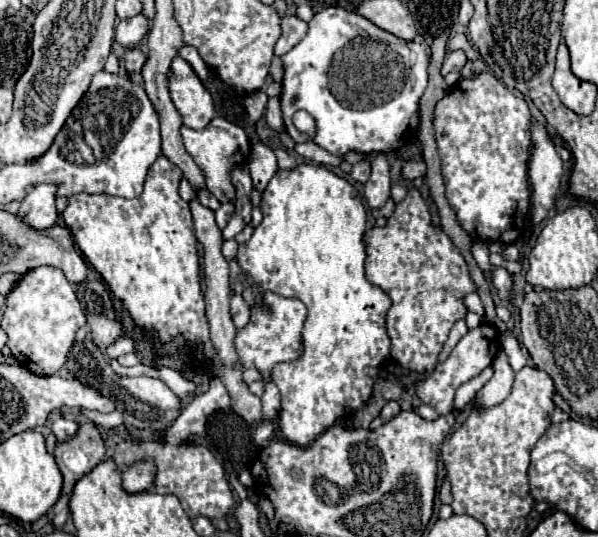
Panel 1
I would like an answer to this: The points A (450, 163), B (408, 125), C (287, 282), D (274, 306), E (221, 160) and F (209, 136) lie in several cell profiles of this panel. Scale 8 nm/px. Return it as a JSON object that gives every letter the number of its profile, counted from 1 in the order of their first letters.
{"A":1,"B":2,"C":3,"D":4,"E":5,"F":5}

